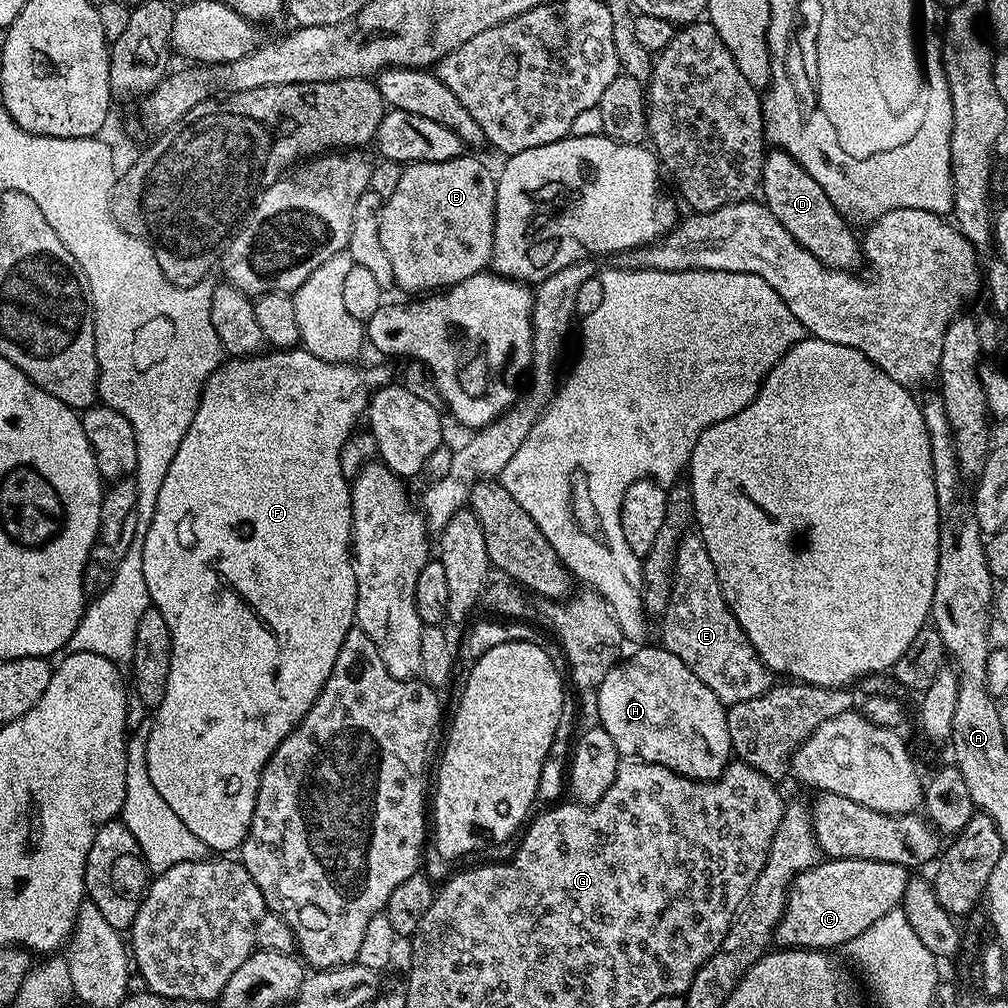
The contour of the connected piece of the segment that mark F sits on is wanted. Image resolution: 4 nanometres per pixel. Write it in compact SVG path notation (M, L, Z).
M302 346L294 348L281 348L279 350L264 350L254 356L237 356L228 358L221 363L220 367L212 373L212 376L204 384L204 392L200 395L198 410L194 414L194 422L190 422L190 430L186 430L186 438L178 446L178 454L174 454L174 462L170 462L170 470L166 470L166 482L162 482L162 490L158 490L158 502L156 513L150 522L150 530L146 530L146 538L140 544L142 550L142 574L146 574L146 586L150 590L152 599L151 607L156 608L162 618L166 618L166 626L170 626L172 635L172 661L170 662L170 678L166 682L166 698L162 698L159 708L155 709L154 719L151 721L152 732L149 734L148 745L145 750L146 770L150 774L150 782L154 782L154 790L162 794L166 806L182 818L182 823L188 827L190 834L204 843L205 849L214 851L216 854L232 854L244 843L246 834L250 830L250 822L254 818L254 802L258 798L258 786L262 778L262 770L266 762L278 750L280 743L287 738L294 729L302 722L302 718L314 706L318 694L324 688L326 678L330 678L330 670L334 670L334 662L338 659L338 650L342 650L342 641L346 634L356 624L356 575L354 574L354 553L350 547L352 542L352 489L349 477L344 477L344 464L340 461L340 455L344 452L344 443L348 435L356 428L356 423L361 423L365 415L369 400L372 399L373 391L385 387L389 383L388 368L380 364L367 372L364 368L356 368L355 363L331 364L322 358L314 358Z

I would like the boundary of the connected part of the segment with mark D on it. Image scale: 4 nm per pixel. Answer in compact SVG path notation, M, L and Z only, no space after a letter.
M772 150L765 155L764 170L760 173L760 188L764 196L763 203L768 205L770 214L793 238L818 262L827 268L837 268L843 272L852 272L862 264L862 244L848 229L849 221L826 198L825 185L811 176L792 155L783 150Z

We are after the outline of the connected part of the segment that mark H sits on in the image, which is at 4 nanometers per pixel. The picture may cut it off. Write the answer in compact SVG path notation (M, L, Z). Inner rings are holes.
M663 646L640 648L629 660L621 659L595 691L599 727L614 738L621 757L661 764L691 780L717 780L733 759L728 708Z

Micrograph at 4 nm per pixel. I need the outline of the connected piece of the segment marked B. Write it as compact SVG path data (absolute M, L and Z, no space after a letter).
M465 154L447 160L434 162L433 160L419 160L416 164L407 165L398 178L398 186L394 194L390 194L381 203L380 221L378 222L378 236L382 238L382 250L386 250L386 258L390 258L390 270L394 270L394 284L398 289L408 294L431 294L437 290L451 288L453 284L462 282L471 276L477 276L485 271L492 263L492 247L494 246L494 222L496 221L496 176L480 160L475 160L472 154Z

